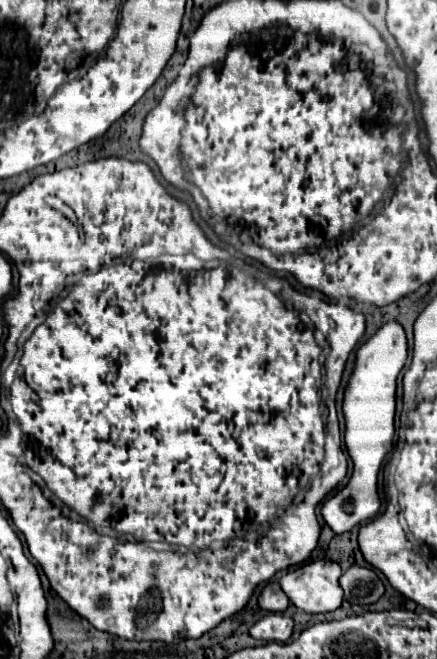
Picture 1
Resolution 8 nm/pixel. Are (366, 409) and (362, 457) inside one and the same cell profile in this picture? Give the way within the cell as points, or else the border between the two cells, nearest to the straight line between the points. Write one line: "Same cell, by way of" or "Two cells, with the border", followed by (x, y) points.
Same cell, by way of (369, 433)

